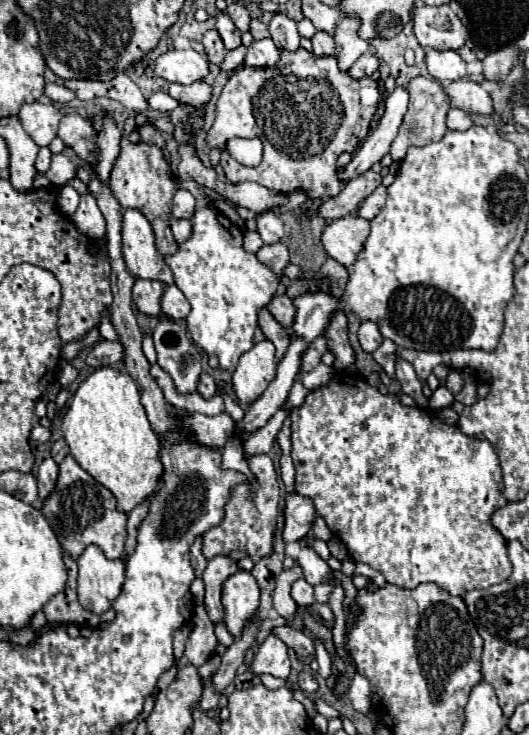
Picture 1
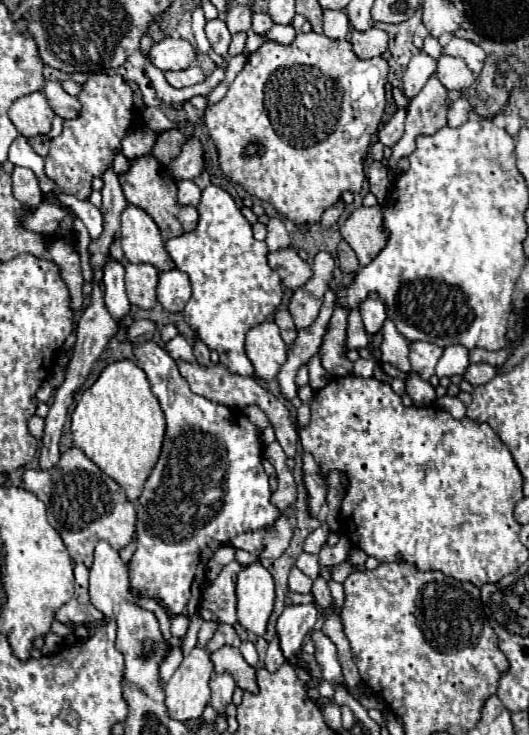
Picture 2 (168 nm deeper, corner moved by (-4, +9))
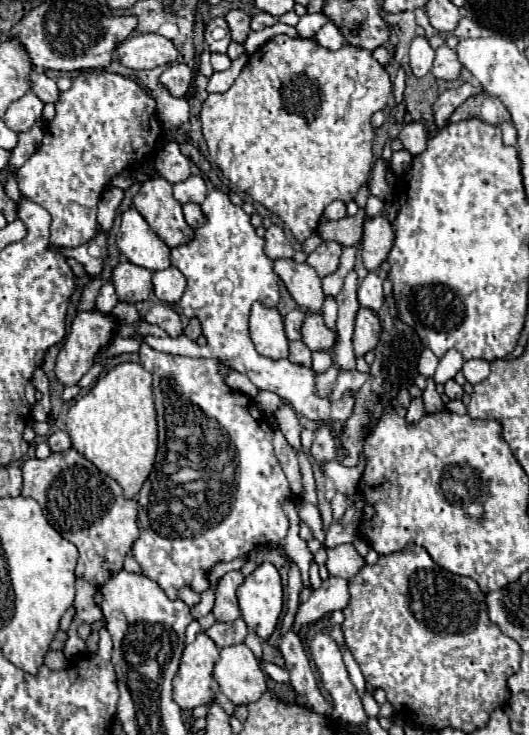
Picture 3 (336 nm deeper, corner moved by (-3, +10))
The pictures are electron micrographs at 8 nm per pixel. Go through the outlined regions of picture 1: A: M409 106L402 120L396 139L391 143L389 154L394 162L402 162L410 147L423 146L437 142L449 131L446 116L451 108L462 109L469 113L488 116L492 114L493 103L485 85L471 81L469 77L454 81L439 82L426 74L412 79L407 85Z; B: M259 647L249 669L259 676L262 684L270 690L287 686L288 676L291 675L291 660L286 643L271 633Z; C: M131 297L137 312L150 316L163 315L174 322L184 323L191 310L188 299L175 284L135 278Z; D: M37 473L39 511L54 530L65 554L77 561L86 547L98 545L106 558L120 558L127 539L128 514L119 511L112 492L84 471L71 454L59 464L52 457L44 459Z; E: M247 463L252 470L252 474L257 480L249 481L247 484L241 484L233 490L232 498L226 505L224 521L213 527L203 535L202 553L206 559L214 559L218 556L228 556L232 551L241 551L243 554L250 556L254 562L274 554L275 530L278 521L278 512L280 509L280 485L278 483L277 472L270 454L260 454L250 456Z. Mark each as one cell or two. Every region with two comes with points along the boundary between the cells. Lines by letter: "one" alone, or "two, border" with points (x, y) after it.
A: two, border (441, 82), (440, 84), (449, 99), (451, 107)
B: two, border (259, 676), (263, 673), (269, 673), (286, 680)
C: two, border (165, 285), (159, 299), (161, 314)
D: two, border (59, 464), (53, 488), (40, 501)
E: one

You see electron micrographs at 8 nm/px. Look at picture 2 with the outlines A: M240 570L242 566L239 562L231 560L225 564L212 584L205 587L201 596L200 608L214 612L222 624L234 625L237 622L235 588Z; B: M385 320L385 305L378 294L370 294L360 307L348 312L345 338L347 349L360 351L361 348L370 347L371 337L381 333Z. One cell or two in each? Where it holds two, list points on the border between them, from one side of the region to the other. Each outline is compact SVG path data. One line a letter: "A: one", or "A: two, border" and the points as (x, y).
A: one
B: two, border (359, 307), (361, 322), (365, 332), (370, 337)

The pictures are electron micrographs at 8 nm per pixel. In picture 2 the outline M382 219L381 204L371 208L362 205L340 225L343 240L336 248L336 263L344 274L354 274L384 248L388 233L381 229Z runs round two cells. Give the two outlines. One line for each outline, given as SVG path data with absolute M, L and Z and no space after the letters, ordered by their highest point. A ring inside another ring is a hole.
M381 204L355 208L340 225L339 234L354 250L360 267L369 264L384 248L388 233L381 229L383 215Z
M344 239L340 241L337 247L336 252L338 252L338 255L336 256L336 263L340 270L344 274L354 274L361 268L354 250L350 248L350 245Z

